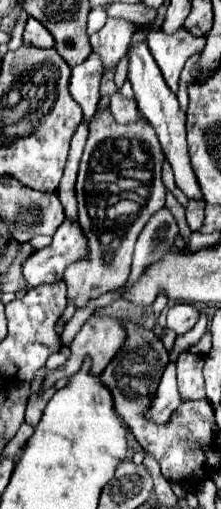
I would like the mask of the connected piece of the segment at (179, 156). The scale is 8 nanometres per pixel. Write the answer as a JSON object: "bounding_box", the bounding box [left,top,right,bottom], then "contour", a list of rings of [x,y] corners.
{"bounding_box":[127,42,201,200],"contour":[[[139,42],[139,44],[131,46],[129,52],[127,52],[127,56],[129,56],[129,74],[127,74],[127,78],[129,78],[131,86],[133,86],[135,102],[139,106],[139,112],[155,128],[155,132],[159,136],[159,142],[163,146],[165,158],[169,160],[171,168],[175,172],[175,184],[177,184],[177,188],[181,188],[187,194],[187,198],[199,200],[201,198],[201,190],[199,190],[199,184],[197,184],[195,174],[191,170],[189,154],[187,154],[187,142],[185,142],[185,114],[179,108],[177,96],[163,82],[161,70],[159,70],[159,66],[155,66],[155,60],[151,58],[151,52],[147,50],[145,42]]]}

